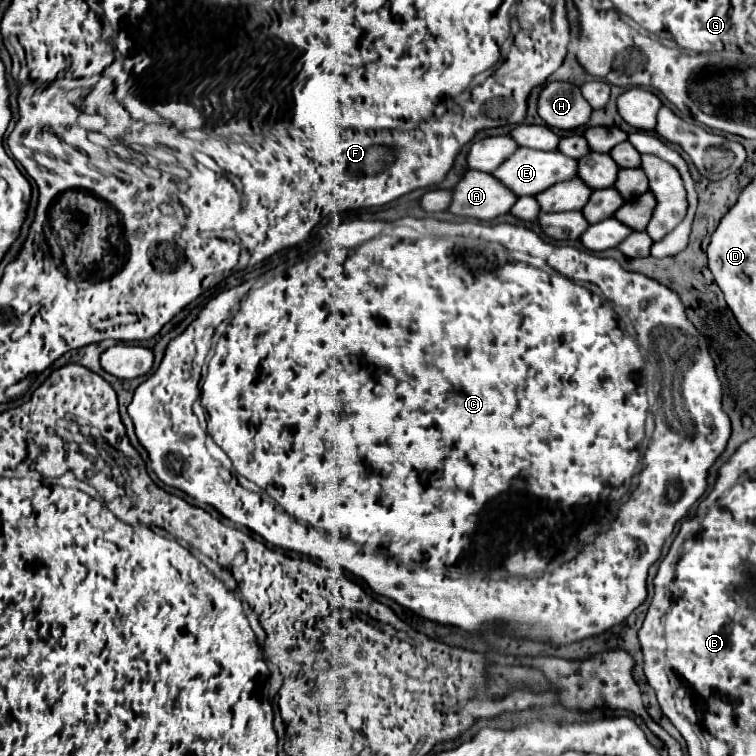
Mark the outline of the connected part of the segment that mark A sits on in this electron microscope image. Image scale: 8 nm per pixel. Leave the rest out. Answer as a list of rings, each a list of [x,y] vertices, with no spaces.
[[[468,170],[452,188],[448,212],[488,222],[506,214],[514,202],[516,196],[510,196],[510,192],[506,192],[506,188],[502,188],[492,174]]]

